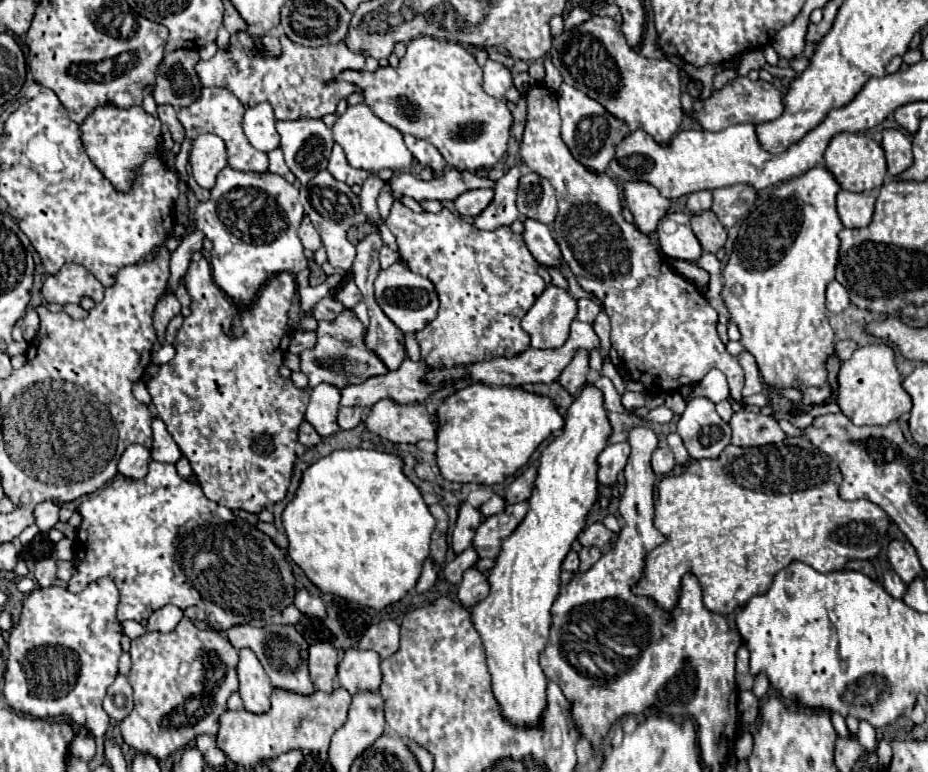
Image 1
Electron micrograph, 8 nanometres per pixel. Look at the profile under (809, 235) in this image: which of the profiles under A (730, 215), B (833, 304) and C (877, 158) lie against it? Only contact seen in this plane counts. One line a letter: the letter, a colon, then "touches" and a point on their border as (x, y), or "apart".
A: touches (748, 212)
B: touches (825, 295)
C: touches (832, 176)

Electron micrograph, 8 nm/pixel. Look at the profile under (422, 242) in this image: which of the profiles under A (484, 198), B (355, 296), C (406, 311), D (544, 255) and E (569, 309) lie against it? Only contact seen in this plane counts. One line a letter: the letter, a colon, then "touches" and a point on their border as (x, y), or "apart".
A: touches (463, 217)
B: apart
C: touches (434, 289)
D: touches (528, 250)
E: touches (526, 312)

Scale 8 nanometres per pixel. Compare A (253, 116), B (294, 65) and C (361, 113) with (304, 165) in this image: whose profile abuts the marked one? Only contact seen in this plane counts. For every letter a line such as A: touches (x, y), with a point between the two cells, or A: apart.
A: touches (278, 133)
B: touches (301, 116)
C: touches (332, 136)

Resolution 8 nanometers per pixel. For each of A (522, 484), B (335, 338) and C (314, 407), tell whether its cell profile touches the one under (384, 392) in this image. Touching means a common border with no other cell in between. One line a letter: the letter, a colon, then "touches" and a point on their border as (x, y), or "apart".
A: apart
B: touches (363, 380)
C: touches (340, 397)

